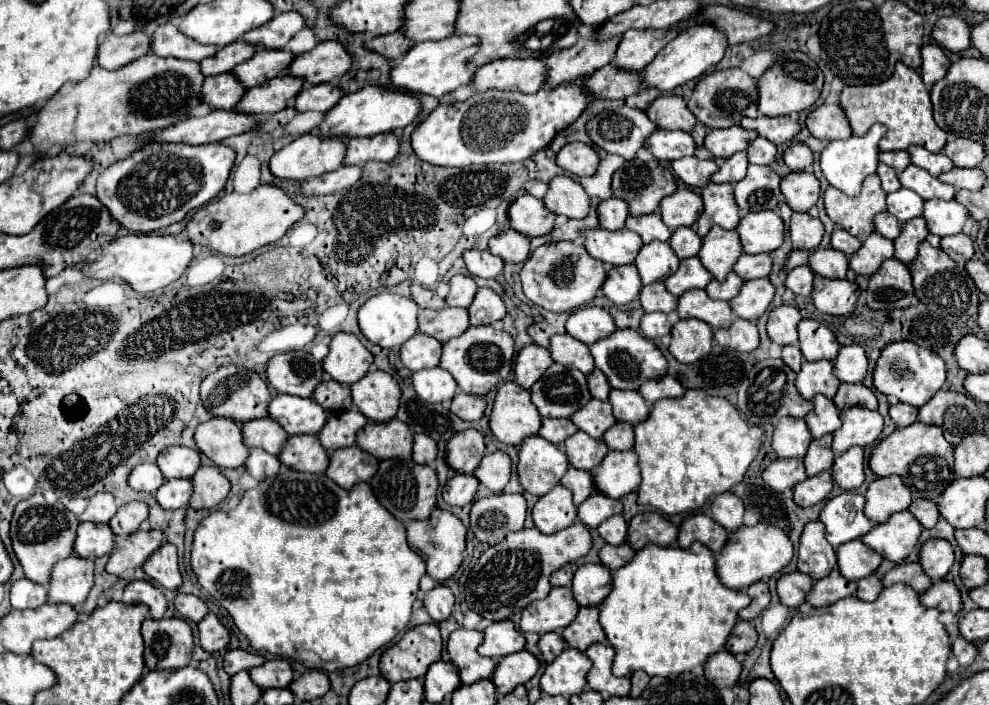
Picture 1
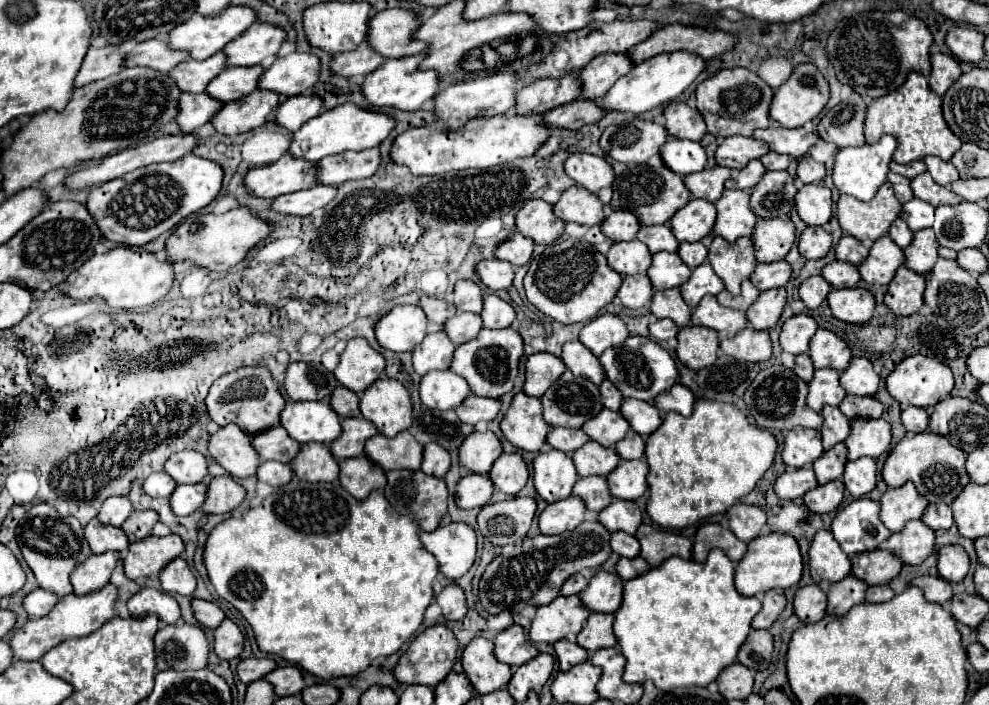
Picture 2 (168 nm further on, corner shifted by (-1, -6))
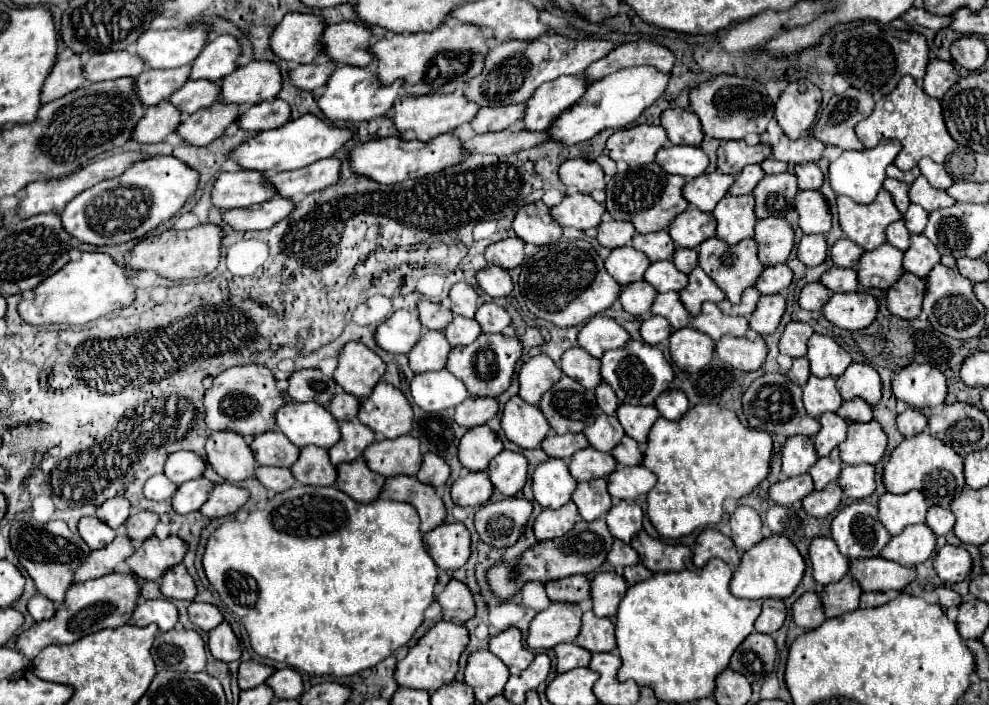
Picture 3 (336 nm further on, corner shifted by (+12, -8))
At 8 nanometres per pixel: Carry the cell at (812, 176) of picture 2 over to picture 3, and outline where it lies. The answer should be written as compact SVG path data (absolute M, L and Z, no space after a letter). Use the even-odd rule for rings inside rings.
M804 162L796 166L800 190L820 190L824 184L824 174L814 162Z

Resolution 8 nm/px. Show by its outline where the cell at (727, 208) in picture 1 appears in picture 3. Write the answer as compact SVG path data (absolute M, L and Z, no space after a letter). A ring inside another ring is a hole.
M724 196L712 212L718 222L716 236L728 244L752 238L756 224L754 204L754 196Z

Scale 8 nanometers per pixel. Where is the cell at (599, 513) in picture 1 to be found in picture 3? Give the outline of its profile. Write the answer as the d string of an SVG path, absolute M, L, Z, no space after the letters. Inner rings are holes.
M618 502L606 514L606 524L612 536L624 540L626 544L632 540L632 536L636 536L636 532L642 530L642 520L642 508L634 502Z

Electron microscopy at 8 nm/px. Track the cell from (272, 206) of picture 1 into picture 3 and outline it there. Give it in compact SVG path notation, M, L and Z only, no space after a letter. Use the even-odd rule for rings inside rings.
M200 224L196 228L176 232L168 230L158 236L148 236L134 244L128 258L128 268L132 270L154 270L162 278L168 280L186 280L186 278L200 278L210 272L220 262L220 242L222 242L222 230L214 224Z

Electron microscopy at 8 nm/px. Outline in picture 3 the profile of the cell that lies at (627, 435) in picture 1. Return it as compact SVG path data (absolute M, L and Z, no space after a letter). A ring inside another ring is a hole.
M624 436L624 440L612 450L612 456L622 466L638 466L638 464L642 464L642 458L644 458L638 442L632 440L630 436Z

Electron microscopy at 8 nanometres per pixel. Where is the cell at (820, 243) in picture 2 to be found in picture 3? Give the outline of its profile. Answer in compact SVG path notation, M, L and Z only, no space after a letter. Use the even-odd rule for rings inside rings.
M822 234L802 236L798 244L798 260L806 266L818 266L826 260L826 238Z

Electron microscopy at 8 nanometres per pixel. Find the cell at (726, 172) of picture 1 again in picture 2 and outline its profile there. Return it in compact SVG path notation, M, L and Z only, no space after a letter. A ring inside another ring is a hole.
M753 160L749 162L743 170L735 172L733 178L729 178L729 182L725 182L725 188L731 188L731 190L751 190L759 178L765 174L765 168L759 160Z

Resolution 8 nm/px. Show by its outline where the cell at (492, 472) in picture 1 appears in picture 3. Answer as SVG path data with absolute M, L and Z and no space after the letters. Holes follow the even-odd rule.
M502 450L488 468L490 480L504 496L516 496L528 480L528 460L520 452Z

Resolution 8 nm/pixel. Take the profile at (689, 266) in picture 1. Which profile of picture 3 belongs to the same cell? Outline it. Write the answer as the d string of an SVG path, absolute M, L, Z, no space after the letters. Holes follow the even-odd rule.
M694 268L690 274L688 274L690 282L688 286L680 292L680 298L686 306L686 310L692 314L692 316L698 316L700 314L700 308L704 302L720 302L724 300L724 292L718 288L718 284L702 270L702 268Z

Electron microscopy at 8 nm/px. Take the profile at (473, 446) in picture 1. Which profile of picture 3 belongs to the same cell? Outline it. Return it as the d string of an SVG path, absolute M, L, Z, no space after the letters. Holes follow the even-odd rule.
M484 424L470 428L458 446L458 458L470 472L486 470L490 460L502 452L502 440Z

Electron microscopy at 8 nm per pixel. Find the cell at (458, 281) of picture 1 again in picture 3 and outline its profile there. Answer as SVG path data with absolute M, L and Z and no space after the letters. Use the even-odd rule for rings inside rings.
M458 282L452 286L450 300L452 300L452 312L466 318L474 318L478 302L480 302L478 292L466 282Z

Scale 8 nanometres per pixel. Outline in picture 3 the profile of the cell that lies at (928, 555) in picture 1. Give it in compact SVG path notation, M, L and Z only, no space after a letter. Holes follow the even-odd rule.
M942 546L934 558L934 568L944 584L964 580L972 572L972 558L964 546Z

